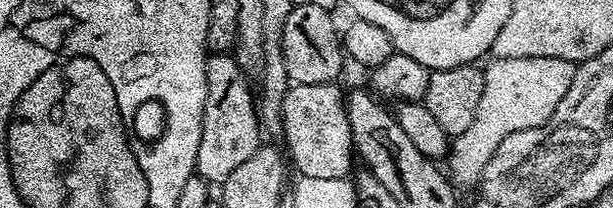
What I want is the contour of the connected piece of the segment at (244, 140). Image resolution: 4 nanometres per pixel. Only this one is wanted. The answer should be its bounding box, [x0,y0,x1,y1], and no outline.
[195,54,261,185]

